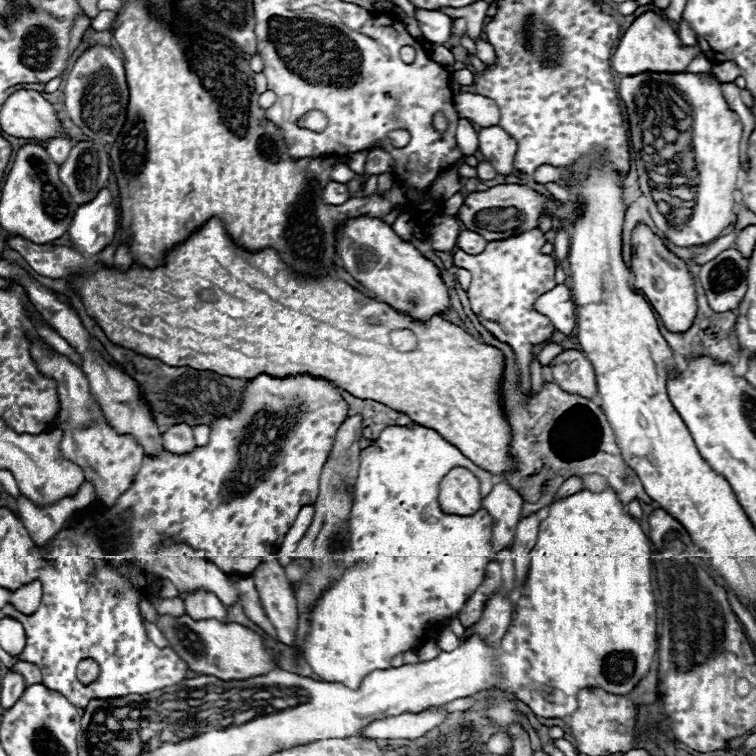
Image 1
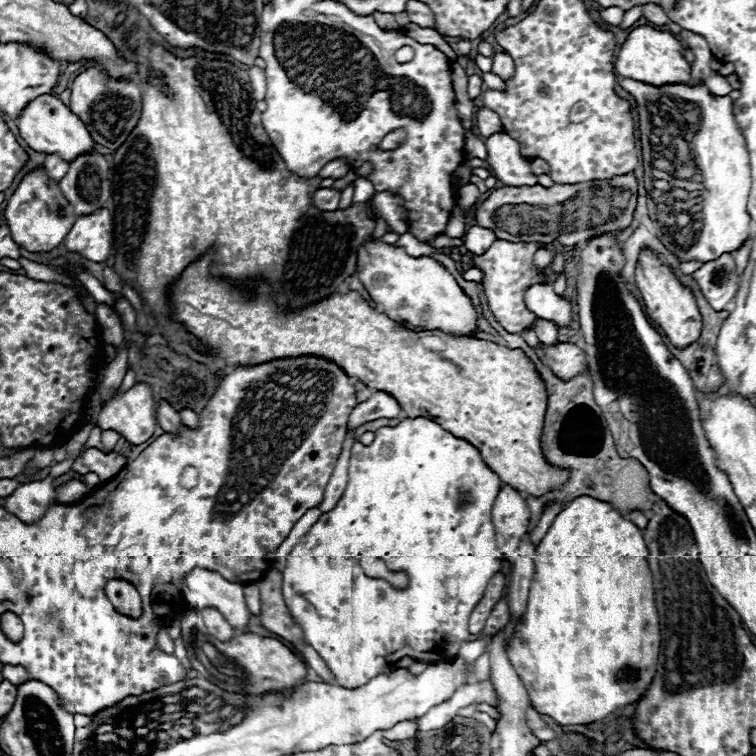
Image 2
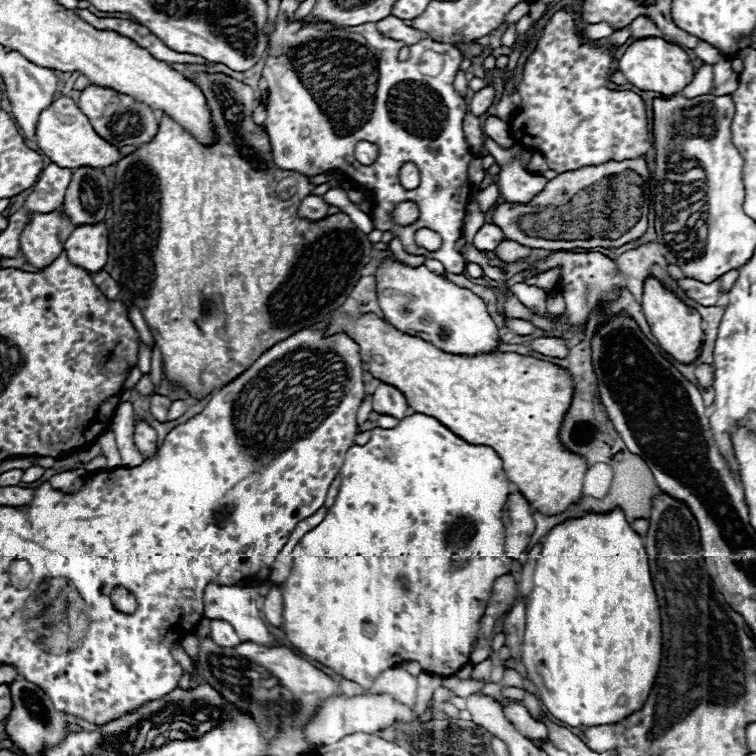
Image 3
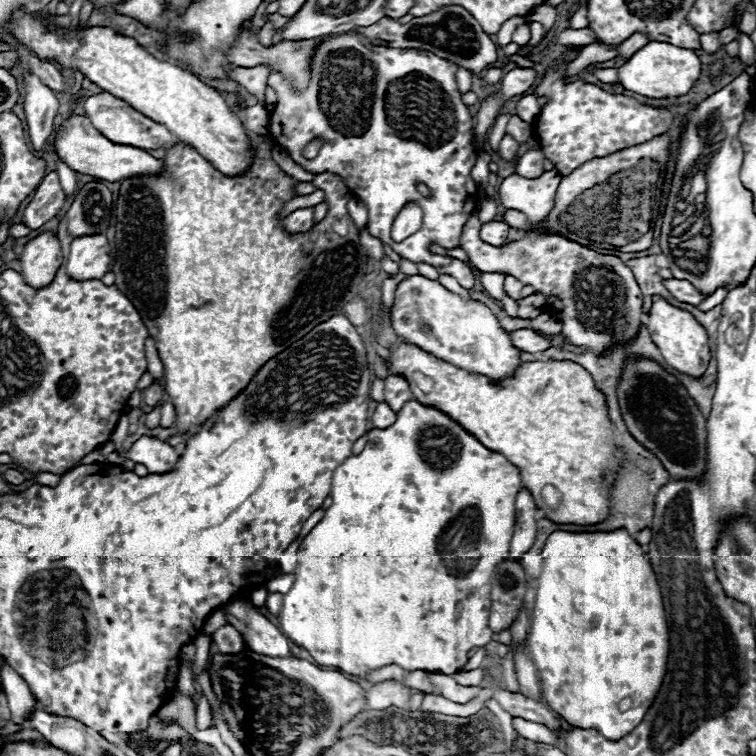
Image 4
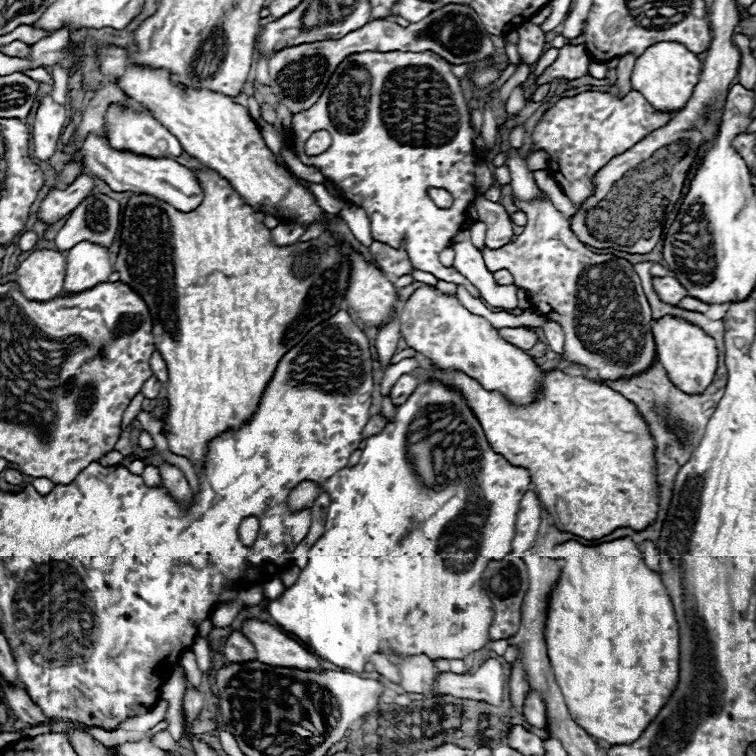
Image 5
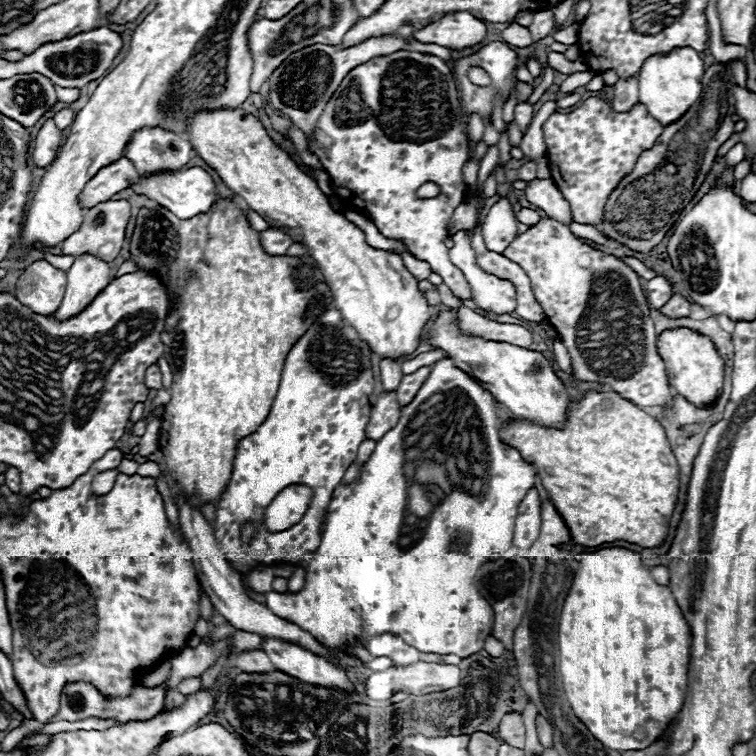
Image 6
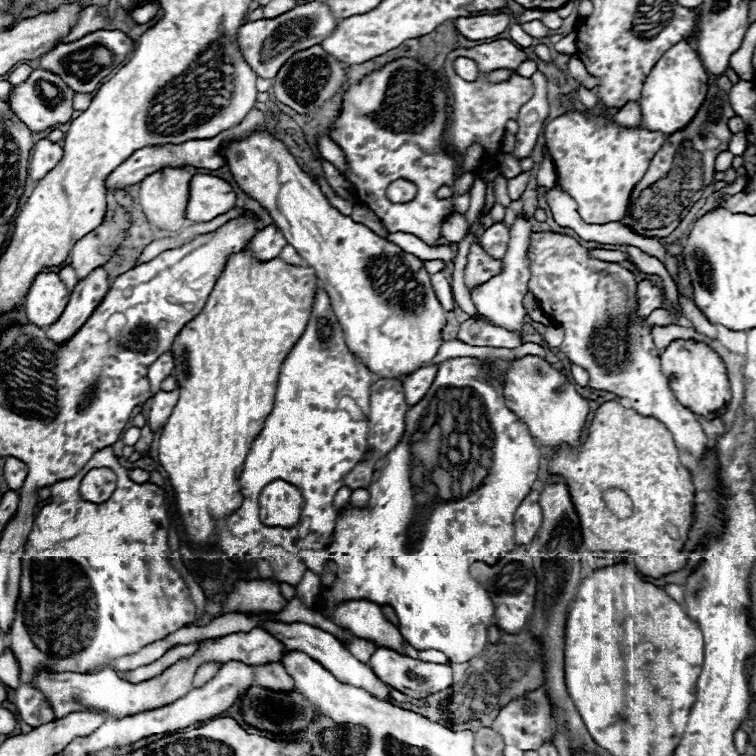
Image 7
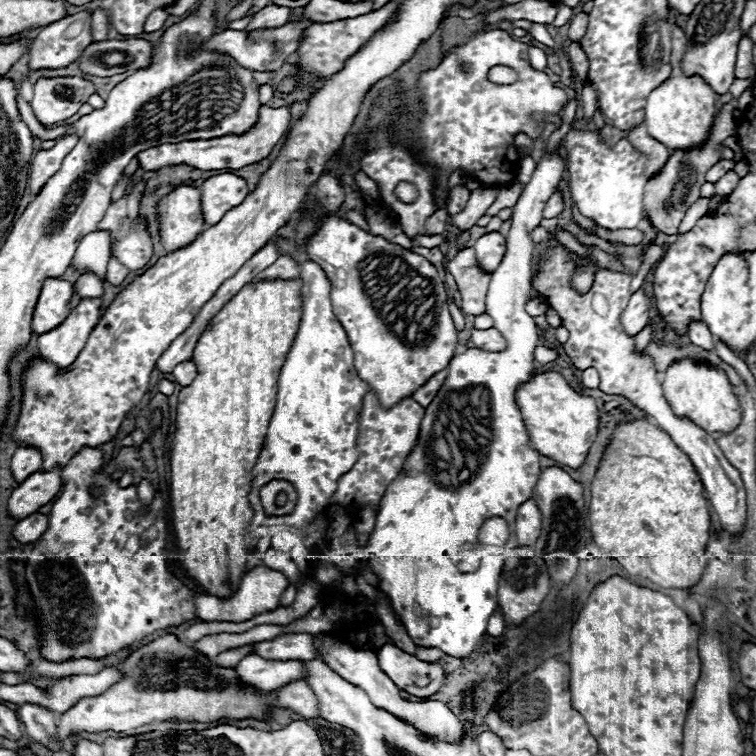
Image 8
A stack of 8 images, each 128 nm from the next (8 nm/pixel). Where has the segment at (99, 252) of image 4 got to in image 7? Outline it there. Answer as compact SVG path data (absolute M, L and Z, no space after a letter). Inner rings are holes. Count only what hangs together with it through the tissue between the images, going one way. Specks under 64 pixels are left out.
M102 266L92 270L84 280L78 280L62 316L48 326L46 330L48 338L54 342L64 342L66 338L70 338L88 320L88 316L106 296L108 288L110 288L108 274Z

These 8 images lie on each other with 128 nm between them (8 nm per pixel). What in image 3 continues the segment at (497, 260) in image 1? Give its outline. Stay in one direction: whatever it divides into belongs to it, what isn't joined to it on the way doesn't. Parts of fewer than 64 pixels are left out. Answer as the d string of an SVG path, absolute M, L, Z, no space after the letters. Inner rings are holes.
M502 240L494 248L494 256L498 260L502 260L504 264L512 264L512 262L518 262L518 260L526 260L530 254L532 254L532 248L522 246L522 244L514 242L514 240ZM512 294L510 298L506 298L506 300L502 302L502 306L504 306L504 314L506 314L506 318L532 320L532 312L530 312L528 308L524 308L524 306L516 300L516 296L514 296L514 294Z

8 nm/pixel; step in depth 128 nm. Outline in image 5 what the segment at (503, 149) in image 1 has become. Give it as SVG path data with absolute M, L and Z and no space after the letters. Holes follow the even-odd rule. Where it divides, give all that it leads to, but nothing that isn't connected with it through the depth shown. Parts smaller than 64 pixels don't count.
M516 88L516 90L512 90L512 94L510 94L510 98L506 100L506 114L510 116L510 114L518 114L522 108L524 108L524 92L522 92L522 88ZM512 194L512 202L526 214L528 222L514 242L496 250L486 246L480 250L486 268L490 272L506 268L514 284L530 292L530 302L562 326L568 360L596 370L600 378L612 380L646 370L654 356L652 312L634 266L614 254L590 252L546 196L524 202Z

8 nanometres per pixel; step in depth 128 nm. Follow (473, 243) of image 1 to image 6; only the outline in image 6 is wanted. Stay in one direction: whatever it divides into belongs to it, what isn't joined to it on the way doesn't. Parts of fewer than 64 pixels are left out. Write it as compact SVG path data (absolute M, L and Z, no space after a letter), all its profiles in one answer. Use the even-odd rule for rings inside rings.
M500 198L492 208L486 210L482 222L482 234L486 248L502 254L506 246L518 236L516 234L516 216L508 198Z

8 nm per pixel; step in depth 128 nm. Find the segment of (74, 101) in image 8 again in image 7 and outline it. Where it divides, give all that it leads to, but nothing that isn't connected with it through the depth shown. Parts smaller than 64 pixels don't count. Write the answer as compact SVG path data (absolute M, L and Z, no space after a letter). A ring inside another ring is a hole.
M34 70L28 80L24 80L22 84L12 86L12 94L8 98L10 110L32 130L32 132L40 132L48 126L54 124L62 124L66 120L70 120L74 108L72 108L72 96L74 90L70 90L58 76L50 74L50 72L42 72L42 70ZM44 86L52 86L56 90L56 94L46 94Z

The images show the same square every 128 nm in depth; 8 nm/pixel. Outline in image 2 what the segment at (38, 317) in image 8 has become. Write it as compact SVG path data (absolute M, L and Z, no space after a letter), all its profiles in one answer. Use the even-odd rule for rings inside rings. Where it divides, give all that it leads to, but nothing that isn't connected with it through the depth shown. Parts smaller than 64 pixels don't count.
M36 166L34 170L22 176L16 190L8 198L8 204L4 208L4 218L14 242L30 252L50 252L64 240L72 224L76 222L72 204L62 194L58 182L52 180L42 166Z

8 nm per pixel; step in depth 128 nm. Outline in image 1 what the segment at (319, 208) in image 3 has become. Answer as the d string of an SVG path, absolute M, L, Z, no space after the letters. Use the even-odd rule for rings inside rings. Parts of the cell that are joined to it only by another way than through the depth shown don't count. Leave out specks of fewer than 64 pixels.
M330 182L330 184L324 188L322 198L324 198L326 204L340 206L340 204L344 204L348 198L352 198L352 192L350 192L348 186L342 184L342 182Z

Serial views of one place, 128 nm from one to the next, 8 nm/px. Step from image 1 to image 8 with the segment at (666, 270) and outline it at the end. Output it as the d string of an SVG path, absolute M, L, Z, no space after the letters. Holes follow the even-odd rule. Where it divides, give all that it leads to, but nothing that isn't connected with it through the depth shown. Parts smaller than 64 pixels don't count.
M680 358L664 372L664 396L678 416L688 416L706 432L730 432L740 422L740 402L732 392L724 370L706 362L694 362L692 358Z

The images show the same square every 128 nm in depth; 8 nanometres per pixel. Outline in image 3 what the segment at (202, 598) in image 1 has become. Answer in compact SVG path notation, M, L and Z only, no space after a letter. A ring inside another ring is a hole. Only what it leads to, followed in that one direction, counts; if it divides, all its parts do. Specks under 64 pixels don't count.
M210 620L210 638L218 646L224 646L224 648L232 648L232 646L240 644L238 634L226 620Z

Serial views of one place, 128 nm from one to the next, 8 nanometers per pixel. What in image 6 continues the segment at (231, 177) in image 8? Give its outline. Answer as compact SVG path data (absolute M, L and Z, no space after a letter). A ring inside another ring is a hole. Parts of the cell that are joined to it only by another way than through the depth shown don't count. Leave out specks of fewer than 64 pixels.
M198 166L194 168L182 168L182 170L166 170L166 172L158 172L158 174L150 174L150 176L142 176L136 184L130 186L136 194L146 196L150 200L156 200L158 204L166 206L168 210L172 210L178 218L188 220L196 214L208 212L210 206L214 204L214 200L218 198L216 194L216 186L210 178L210 174Z

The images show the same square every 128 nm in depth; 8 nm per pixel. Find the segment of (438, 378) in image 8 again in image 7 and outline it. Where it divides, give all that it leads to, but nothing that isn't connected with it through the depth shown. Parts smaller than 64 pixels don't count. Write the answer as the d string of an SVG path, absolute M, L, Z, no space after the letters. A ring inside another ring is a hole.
M430 364L430 366L422 366L416 372L408 374L402 384L404 384L404 400L408 406L418 404L418 400L422 400L422 396L428 392L430 384L434 382L434 376L438 372L438 366Z

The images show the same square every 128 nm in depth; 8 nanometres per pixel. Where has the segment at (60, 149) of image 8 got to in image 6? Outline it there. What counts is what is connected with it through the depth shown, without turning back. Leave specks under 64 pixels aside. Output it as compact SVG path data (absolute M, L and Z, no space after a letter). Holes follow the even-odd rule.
M48 118L36 140L34 140L34 150L32 150L32 160L36 166L48 166L54 162L54 158L58 156L58 150L60 150L60 144L62 144L62 132L56 128L54 120Z

